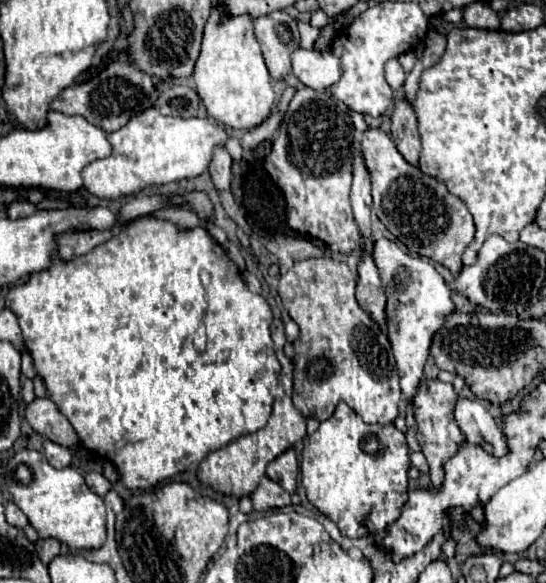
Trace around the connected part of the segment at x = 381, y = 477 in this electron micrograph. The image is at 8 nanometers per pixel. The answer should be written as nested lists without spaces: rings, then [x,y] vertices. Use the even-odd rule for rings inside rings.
[[[344,402],[308,436],[300,462],[308,500],[336,522],[340,532],[348,538],[380,534],[398,518],[408,492],[408,468],[410,450],[404,434],[394,424],[366,424]],[[364,520],[368,520],[368,526],[362,524]]]

